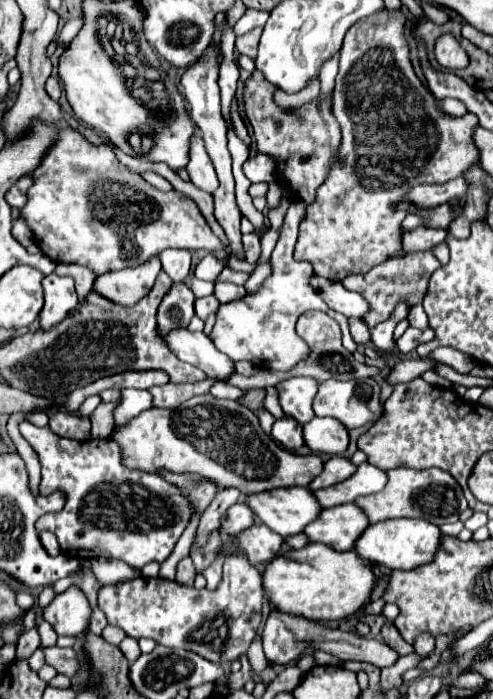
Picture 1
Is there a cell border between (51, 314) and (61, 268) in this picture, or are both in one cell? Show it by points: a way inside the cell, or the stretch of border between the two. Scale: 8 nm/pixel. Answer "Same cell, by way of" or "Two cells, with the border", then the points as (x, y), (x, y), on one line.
Two cells, with the border (54, 272), (58, 275), (70, 276), (72, 279), (74, 279), (75, 294), (77, 294), (79, 302)

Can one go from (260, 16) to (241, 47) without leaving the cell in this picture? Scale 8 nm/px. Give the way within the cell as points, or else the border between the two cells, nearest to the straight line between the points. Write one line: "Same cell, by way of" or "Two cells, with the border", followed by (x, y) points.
Two cells, with the border (237, 36), (245, 35), (246, 33), (249, 33), (250, 31), (252, 31), (252, 29), (255, 29), (256, 27), (263, 28)

